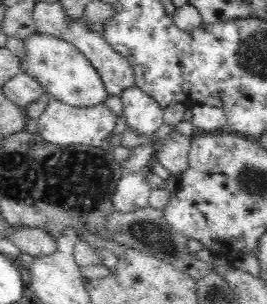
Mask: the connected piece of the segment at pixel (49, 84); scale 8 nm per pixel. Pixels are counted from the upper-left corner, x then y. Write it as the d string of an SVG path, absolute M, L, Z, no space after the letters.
M36 30L32 36L26 36L22 40L22 46L24 52L18 56L22 72L38 80L40 86L46 90L46 94L50 94L54 100L62 100L64 104L78 106L78 108L104 104L110 92L106 90L100 74L96 74L96 70L90 66L88 58L74 44L68 44L66 40L54 36L40 34Z

